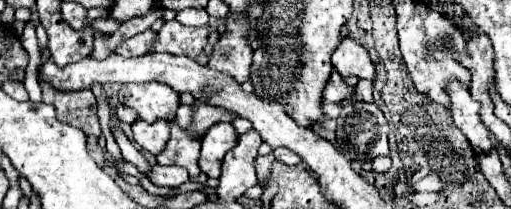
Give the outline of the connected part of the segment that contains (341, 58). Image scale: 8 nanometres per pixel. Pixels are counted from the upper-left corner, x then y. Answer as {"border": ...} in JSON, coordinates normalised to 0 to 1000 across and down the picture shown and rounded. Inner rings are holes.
{"border":[[[667,187],[663,225],[652,244],[652,321],[663,340],[671,378],[703,368],[703,378],[730,378],[734,311],[722,282],[722,254],[691,187]]]}

